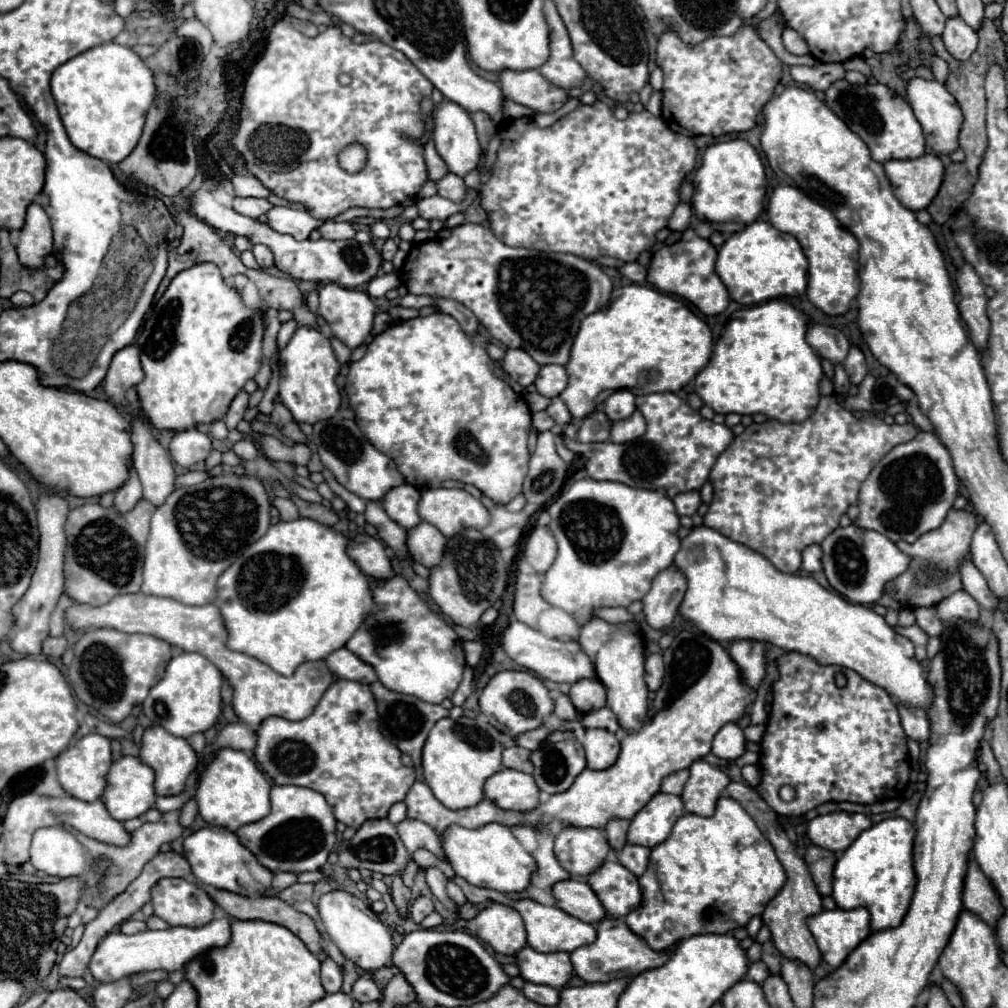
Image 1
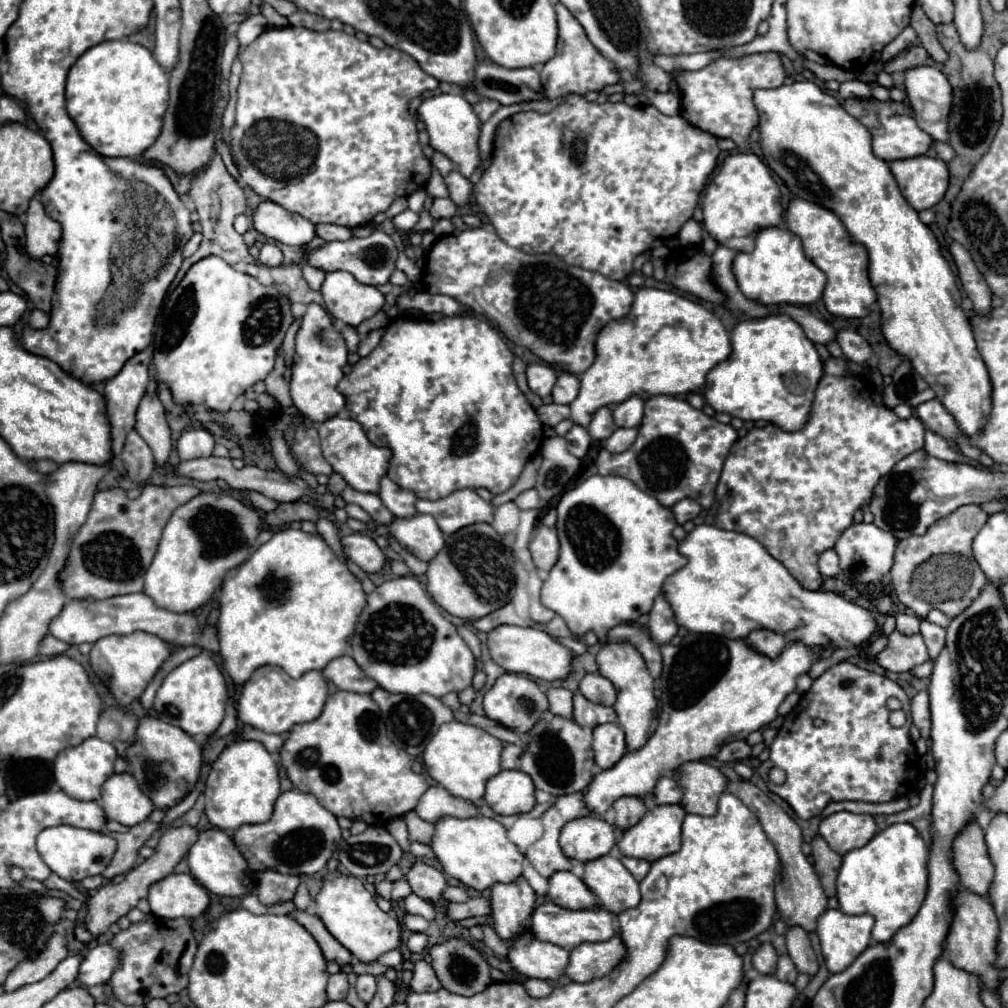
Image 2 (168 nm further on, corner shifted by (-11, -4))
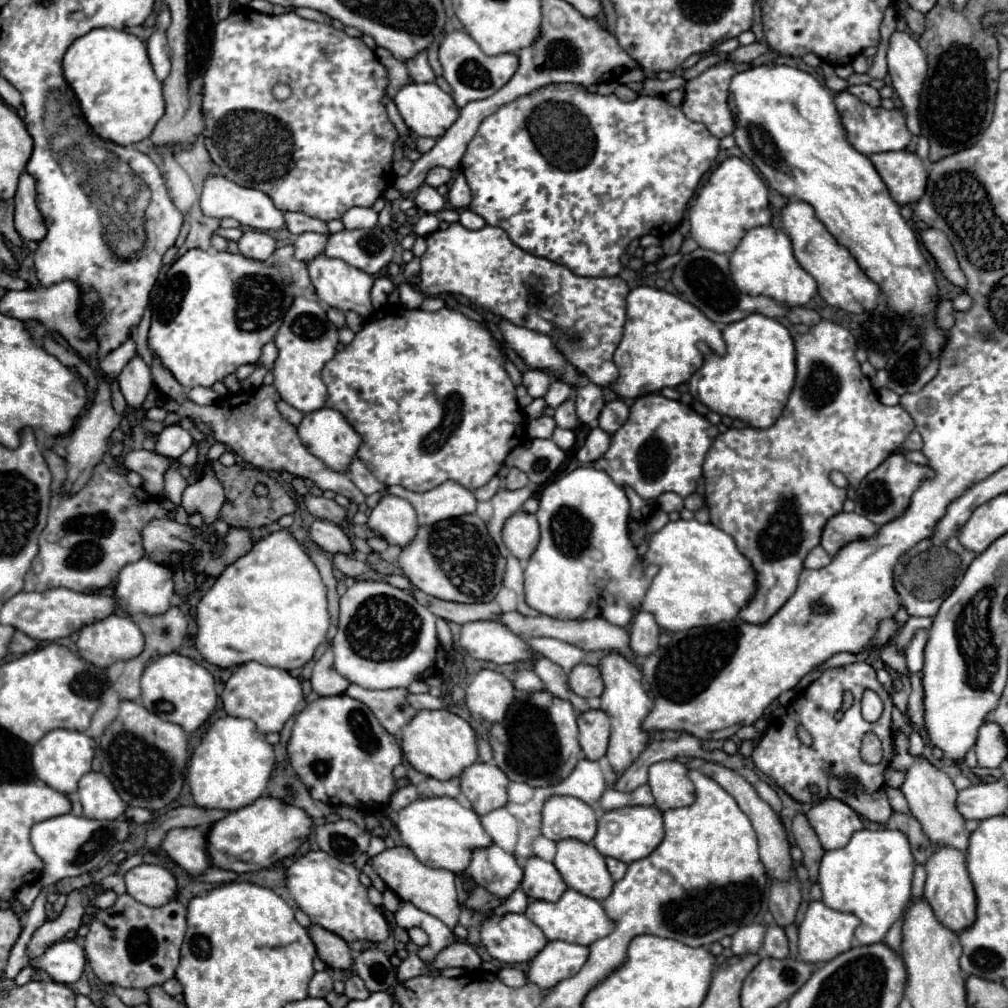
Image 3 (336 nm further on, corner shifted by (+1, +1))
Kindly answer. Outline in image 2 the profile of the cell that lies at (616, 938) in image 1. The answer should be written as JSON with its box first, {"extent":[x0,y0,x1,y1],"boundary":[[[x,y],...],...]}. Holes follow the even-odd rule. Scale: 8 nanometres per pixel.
{"extent":[566,938,624,982],"boundary":[[[610,938],[608,942],[596,944],[580,944],[570,952],[570,962],[566,966],[566,976],[574,982],[590,982],[592,978],[602,978],[604,974],[612,972],[612,966],[620,962],[620,954],[624,954],[624,946],[620,946],[620,938]]]}

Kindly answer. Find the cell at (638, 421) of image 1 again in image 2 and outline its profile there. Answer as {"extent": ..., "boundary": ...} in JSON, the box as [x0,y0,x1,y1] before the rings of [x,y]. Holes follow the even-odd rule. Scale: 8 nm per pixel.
{"extent":[604,428,636,452],"boundary":[[[616,428],[616,432],[604,442],[604,448],[608,452],[624,452],[632,442],[636,440],[636,428]]]}

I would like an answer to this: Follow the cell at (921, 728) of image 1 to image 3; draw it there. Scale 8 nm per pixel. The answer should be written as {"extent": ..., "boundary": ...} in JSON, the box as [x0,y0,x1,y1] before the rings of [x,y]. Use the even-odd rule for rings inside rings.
{"extent":[908,673,924,725],"boundary":[[[914,673],[912,679],[912,691],[908,697],[908,717],[912,725],[924,723],[924,689],[922,689],[922,675]]]}

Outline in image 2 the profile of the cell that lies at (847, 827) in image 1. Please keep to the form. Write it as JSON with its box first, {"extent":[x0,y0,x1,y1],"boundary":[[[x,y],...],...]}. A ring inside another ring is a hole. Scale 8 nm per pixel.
{"extent":[820,812,876,856],"boundary":[[[836,812],[820,822],[820,836],[840,856],[844,856],[854,848],[866,846],[874,834],[876,834],[876,822],[870,814]]]}

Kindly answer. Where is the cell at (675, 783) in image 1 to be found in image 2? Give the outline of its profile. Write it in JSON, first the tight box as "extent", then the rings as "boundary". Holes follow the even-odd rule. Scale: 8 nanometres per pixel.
{"extent":[652,776,680,804],"boundary":[[[662,776],[652,792],[654,804],[678,804],[680,802],[680,788],[676,786],[676,782],[672,782],[672,778]]]}

